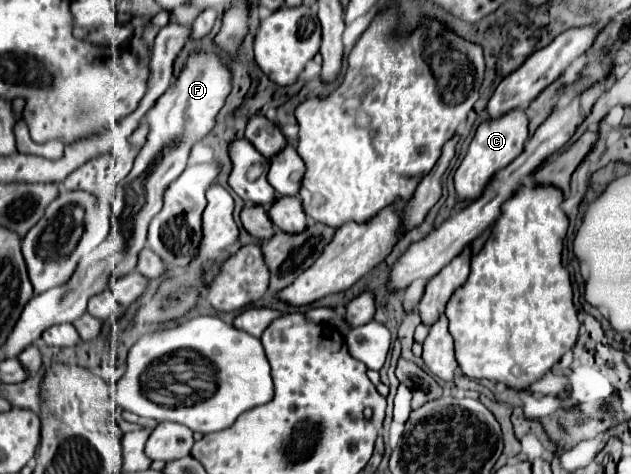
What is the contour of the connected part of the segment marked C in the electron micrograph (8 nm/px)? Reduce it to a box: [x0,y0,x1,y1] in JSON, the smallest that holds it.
[454,108,528,200]

